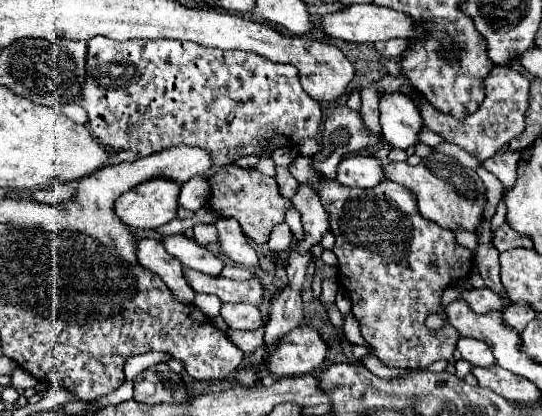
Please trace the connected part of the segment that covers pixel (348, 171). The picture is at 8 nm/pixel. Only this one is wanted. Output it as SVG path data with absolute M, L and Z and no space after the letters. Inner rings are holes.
M354 154L338 164L336 180L350 188L372 188L384 180L382 162L374 156Z

